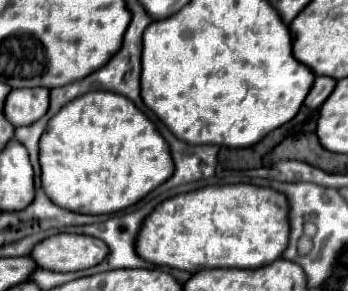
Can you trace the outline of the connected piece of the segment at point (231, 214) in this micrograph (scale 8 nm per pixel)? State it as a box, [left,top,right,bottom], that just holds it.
[137,184,289,274]

